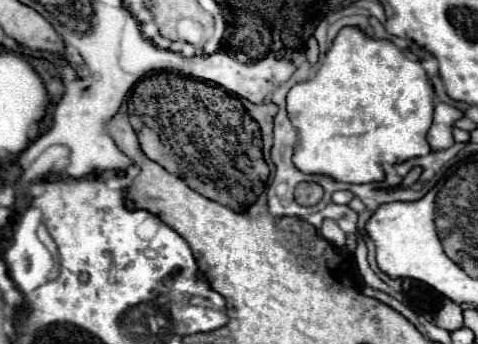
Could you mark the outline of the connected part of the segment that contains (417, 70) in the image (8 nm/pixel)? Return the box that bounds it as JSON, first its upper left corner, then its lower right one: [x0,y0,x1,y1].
[286,28,432,184]

